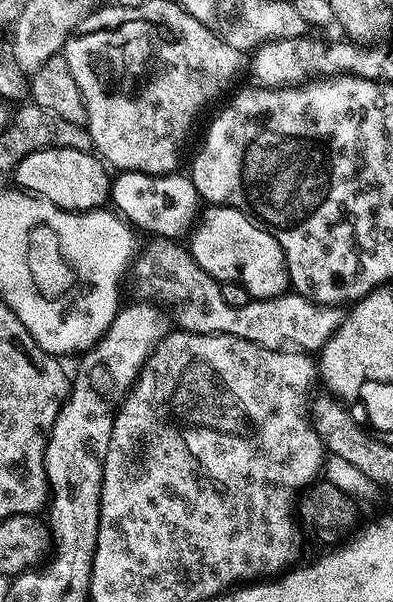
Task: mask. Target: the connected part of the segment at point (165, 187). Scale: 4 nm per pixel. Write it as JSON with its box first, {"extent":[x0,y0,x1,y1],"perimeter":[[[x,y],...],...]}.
{"extent":[110,171,201,241],"perimeter":[[[119,171],[111,184],[110,202],[132,228],[148,231],[151,237],[179,241],[194,228],[201,200],[193,181],[183,173],[146,175],[140,171]]]}

